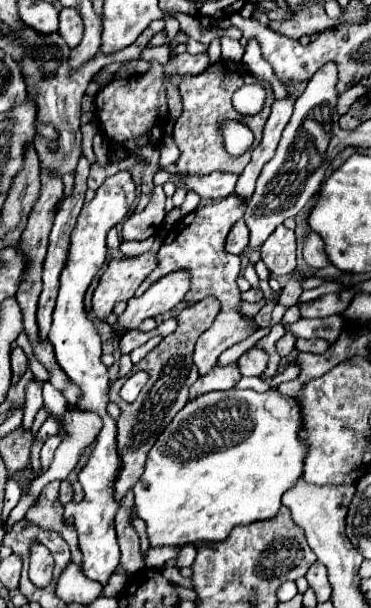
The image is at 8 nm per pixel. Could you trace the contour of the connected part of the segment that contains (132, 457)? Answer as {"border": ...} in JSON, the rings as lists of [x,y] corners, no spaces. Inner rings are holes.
{"border":[[[202,300],[198,304],[186,306],[178,314],[176,332],[166,336],[144,360],[134,364],[130,376],[140,370],[144,370],[148,374],[148,382],[134,402],[124,402],[120,398],[120,388],[124,386],[124,382],[122,380],[114,382],[114,386],[110,390],[110,400],[120,406],[120,418],[116,420],[116,428],[118,428],[116,450],[120,456],[120,472],[118,472],[116,486],[114,486],[114,500],[122,500],[124,494],[130,488],[134,488],[136,480],[144,472],[144,460],[146,460],[150,448],[154,446],[154,442],[158,440],[158,436],[162,434],[166,424],[170,424],[170,420],[176,416],[178,408],[182,408],[182,404],[186,404],[188,390],[200,376],[198,368],[192,360],[194,344],[196,344],[198,336],[204,334],[212,326],[214,318],[218,316],[218,310],[220,310],[218,300]]]}

